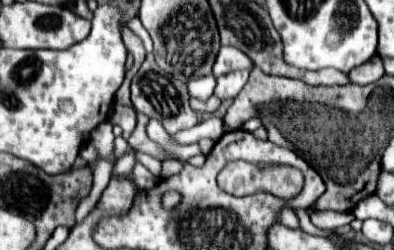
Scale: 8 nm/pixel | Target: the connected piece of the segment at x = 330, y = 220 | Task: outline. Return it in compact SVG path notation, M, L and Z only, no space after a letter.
M332 210L310 212L310 220L314 226L318 226L322 230L334 230L334 228L350 224L354 220L354 214L352 212L332 212Z

